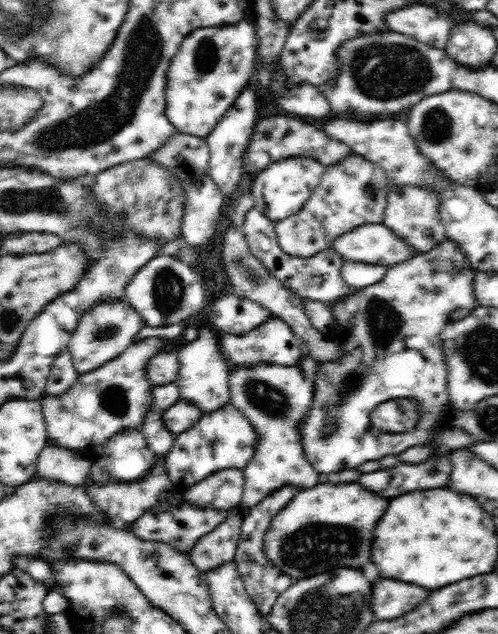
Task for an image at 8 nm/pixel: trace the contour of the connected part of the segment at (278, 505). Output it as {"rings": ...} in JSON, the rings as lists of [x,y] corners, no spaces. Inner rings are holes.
{"rings":[[[284,486],[284,488],[276,490],[272,496],[268,496],[264,502],[260,502],[255,508],[247,509],[247,516],[245,517],[244,525],[242,525],[242,534],[240,534],[238,548],[236,548],[233,561],[238,565],[238,571],[240,571],[243,578],[246,592],[254,601],[254,604],[257,605],[261,615],[267,615],[279,598],[278,596],[282,592],[286,592],[296,581],[282,569],[279,569],[278,566],[274,565],[270,557],[266,555],[264,538],[274,518],[285,508],[297,492],[298,488],[293,488],[293,486]]]}

